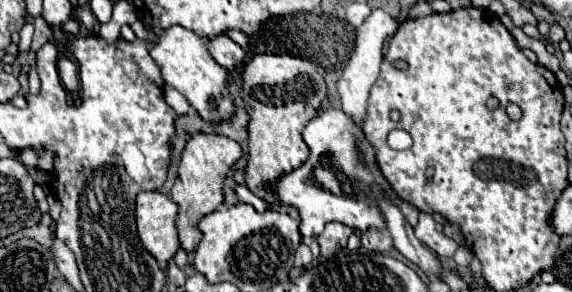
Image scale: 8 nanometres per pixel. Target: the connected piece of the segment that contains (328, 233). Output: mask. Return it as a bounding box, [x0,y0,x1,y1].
[317,223,353,257]

